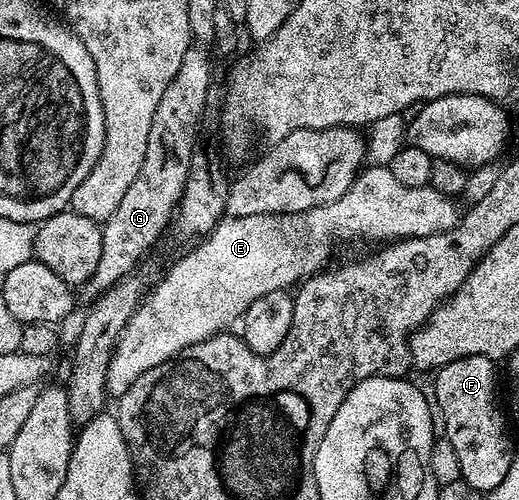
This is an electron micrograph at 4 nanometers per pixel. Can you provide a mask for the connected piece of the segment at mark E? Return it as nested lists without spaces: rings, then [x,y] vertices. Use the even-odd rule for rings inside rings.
[[[366,166],[358,175],[357,179],[347,189],[347,193],[343,193],[343,197],[339,197],[334,203],[329,203],[326,207],[312,207],[311,210],[304,213],[286,213],[284,215],[256,215],[255,217],[239,217],[238,219],[230,219],[225,217],[220,223],[210,231],[210,233],[200,240],[198,247],[194,251],[189,251],[173,268],[169,271],[169,276],[154,289],[153,292],[146,294],[142,298],[137,307],[137,311],[126,323],[126,327],[122,329],[120,339],[117,341],[116,347],[113,348],[113,356],[110,359],[109,372],[106,373],[106,388],[108,394],[113,397],[120,397],[123,393],[127,393],[127,389],[131,389],[131,385],[135,385],[135,381],[139,381],[139,377],[143,377],[143,373],[147,373],[147,369],[155,369],[155,365],[163,365],[163,361],[174,359],[183,349],[187,349],[191,345],[195,345],[199,341],[207,341],[213,335],[219,335],[230,330],[229,327],[238,322],[245,310],[251,305],[251,301],[259,301],[259,297],[263,297],[263,293],[275,293],[282,289],[292,288],[294,285],[300,284],[306,277],[314,274],[318,269],[324,268],[325,263],[329,259],[329,254],[333,251],[333,246],[340,239],[385,239],[381,241],[396,241],[399,239],[411,239],[413,237],[431,237],[437,235],[440,231],[446,231],[454,227],[459,218],[459,210],[454,200],[442,191],[430,185],[423,187],[412,187],[407,185],[405,180],[397,179],[395,173],[388,166]]]

